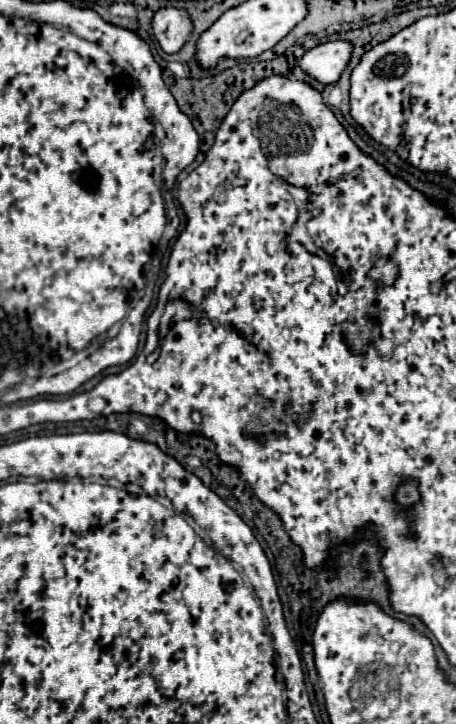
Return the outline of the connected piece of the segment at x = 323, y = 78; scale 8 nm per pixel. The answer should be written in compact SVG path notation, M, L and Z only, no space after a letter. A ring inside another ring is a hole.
M336 40L336 42L318 44L316 48L308 50L298 64L302 72L316 78L318 82L334 84L338 82L342 70L346 68L350 54L352 54L352 44Z

